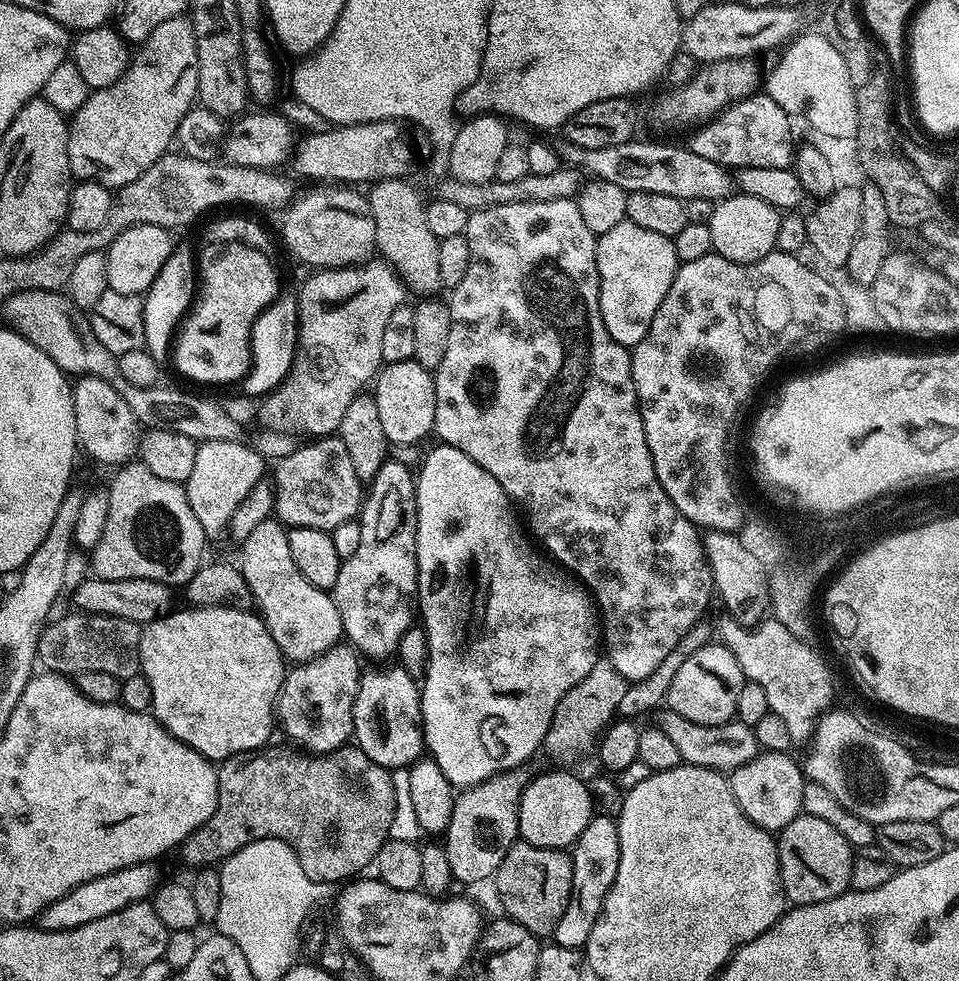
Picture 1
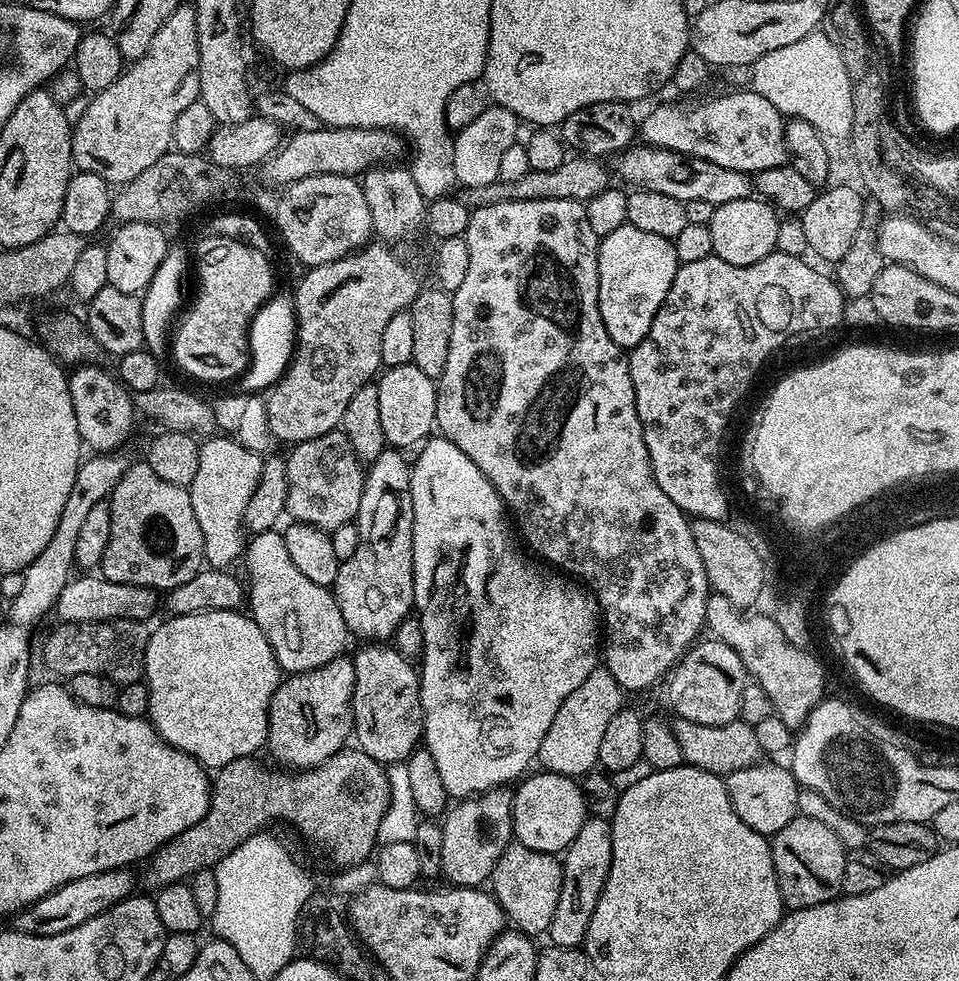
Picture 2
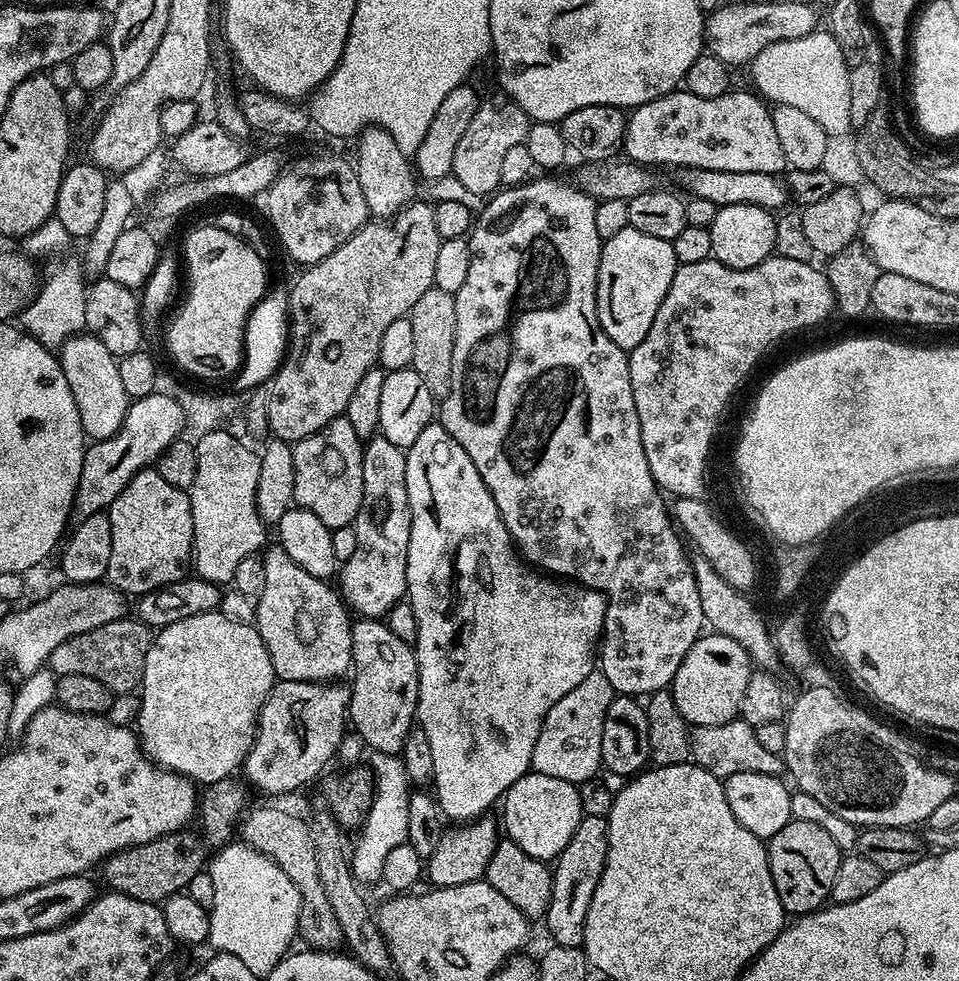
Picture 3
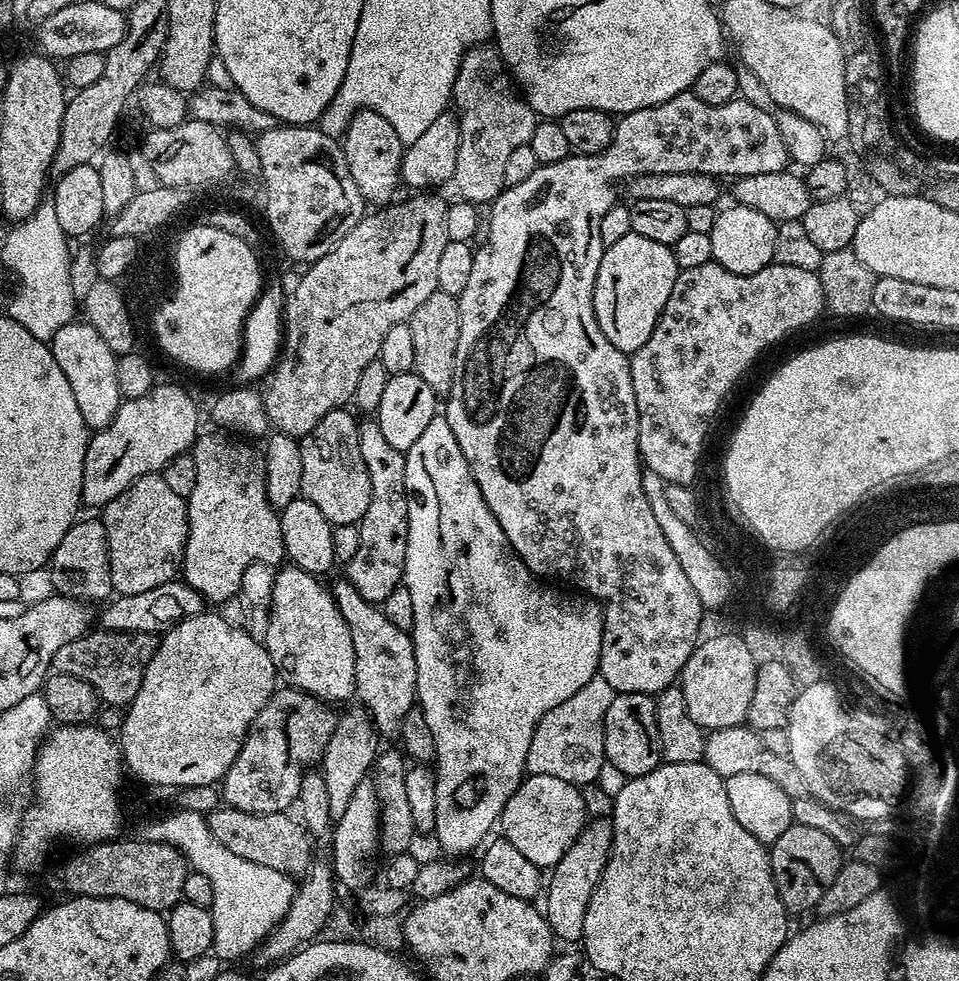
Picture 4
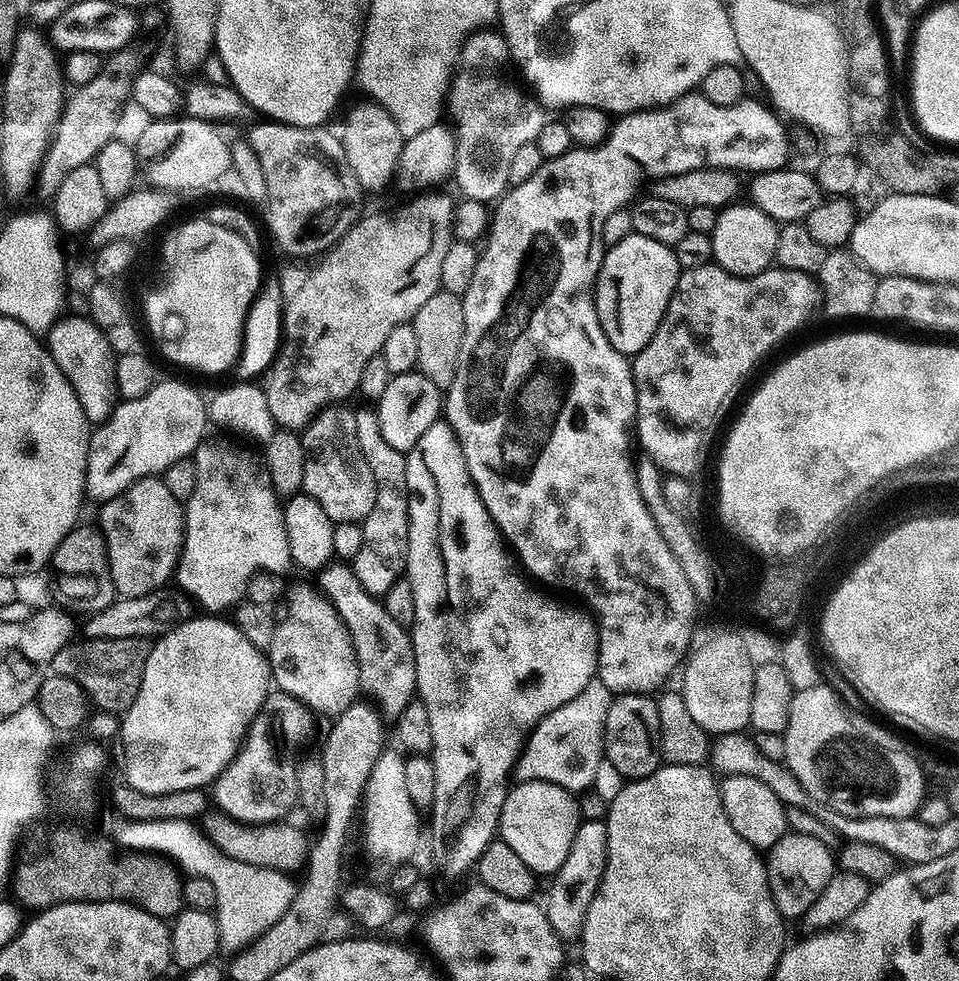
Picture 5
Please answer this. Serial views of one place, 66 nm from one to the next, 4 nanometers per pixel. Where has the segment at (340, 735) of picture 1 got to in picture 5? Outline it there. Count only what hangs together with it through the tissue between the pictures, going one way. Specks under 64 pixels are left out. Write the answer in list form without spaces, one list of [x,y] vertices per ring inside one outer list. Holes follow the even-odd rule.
[[[279,690],[269,691],[262,702],[254,722],[244,735],[244,742],[236,757],[217,774],[210,785],[210,800],[220,812],[243,825],[268,825],[285,819],[292,804],[297,803],[296,766],[294,756],[284,747],[288,735],[296,732],[300,724],[310,717],[309,709],[290,694]]]

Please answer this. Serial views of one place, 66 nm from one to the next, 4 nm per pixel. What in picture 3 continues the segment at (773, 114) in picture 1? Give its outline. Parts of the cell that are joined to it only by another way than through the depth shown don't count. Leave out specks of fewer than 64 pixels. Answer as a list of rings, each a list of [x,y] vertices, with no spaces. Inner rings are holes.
[[[687,90],[668,92],[664,96],[654,98],[642,106],[631,109],[628,116],[628,125],[624,131],[623,155],[627,159],[645,166],[656,166],[652,164],[673,164],[673,169],[701,168],[702,170],[726,170],[727,172],[770,172],[780,174],[785,171],[786,165],[782,154],[782,142],[778,142],[778,130],[774,130],[774,122],[769,105],[759,95],[748,92],[736,92],[729,90],[724,96],[718,98],[698,98],[698,94],[690,94]]]

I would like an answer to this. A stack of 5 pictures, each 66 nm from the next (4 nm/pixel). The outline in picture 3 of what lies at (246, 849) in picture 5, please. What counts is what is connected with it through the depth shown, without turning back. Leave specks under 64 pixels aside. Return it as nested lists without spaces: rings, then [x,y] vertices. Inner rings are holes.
[[[282,808],[252,809],[243,817],[240,824],[240,835],[243,843],[258,849],[285,871],[286,876],[294,882],[300,894],[299,926],[297,935],[304,940],[307,947],[315,951],[335,951],[341,947],[343,936],[338,920],[334,917],[333,907],[326,897],[322,886],[321,874],[318,871],[318,856],[315,853],[314,841],[311,839],[307,821]]]

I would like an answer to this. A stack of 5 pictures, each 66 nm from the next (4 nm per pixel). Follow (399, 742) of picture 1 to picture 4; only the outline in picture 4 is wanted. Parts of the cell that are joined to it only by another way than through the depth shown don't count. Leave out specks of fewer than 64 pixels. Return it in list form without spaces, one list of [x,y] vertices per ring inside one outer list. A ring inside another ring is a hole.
[[[340,578],[330,588],[334,602],[350,626],[350,638],[354,642],[356,663],[355,699],[359,701],[377,733],[399,733],[402,718],[417,703],[416,699],[416,655],[412,637],[398,630],[390,618],[386,618],[383,607],[371,604],[346,578]]]

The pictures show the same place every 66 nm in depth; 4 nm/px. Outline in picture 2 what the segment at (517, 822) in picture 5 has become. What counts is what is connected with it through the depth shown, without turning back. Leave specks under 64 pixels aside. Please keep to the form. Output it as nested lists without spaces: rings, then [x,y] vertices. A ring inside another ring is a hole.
[[[543,770],[537,773],[537,776],[529,775],[515,785],[512,835],[515,843],[530,850],[560,854],[568,849],[570,842],[574,842],[589,815],[584,791],[573,777]]]

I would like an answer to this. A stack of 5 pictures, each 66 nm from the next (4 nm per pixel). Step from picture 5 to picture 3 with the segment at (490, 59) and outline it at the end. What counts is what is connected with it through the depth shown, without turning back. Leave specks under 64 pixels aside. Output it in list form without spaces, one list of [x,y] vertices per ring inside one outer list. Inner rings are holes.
[[[507,98],[500,100],[481,99],[474,118],[470,118],[470,126],[466,126],[466,134],[462,134],[462,142],[454,150],[452,159],[452,175],[474,194],[482,198],[495,193],[501,187],[502,161],[513,146],[524,142],[528,133],[528,115],[515,102]]]

